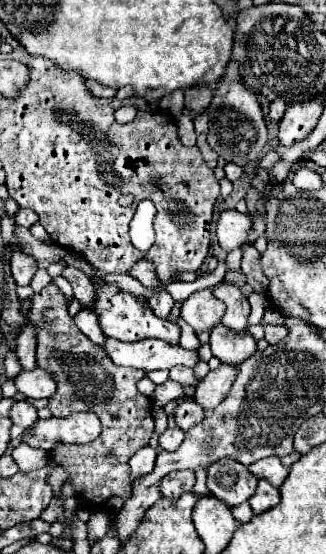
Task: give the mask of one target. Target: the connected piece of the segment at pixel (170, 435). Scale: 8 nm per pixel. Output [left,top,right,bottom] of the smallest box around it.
[159,415,185,451]

